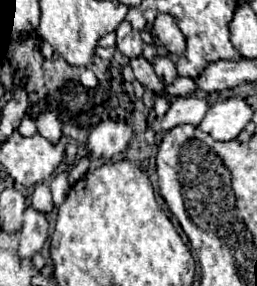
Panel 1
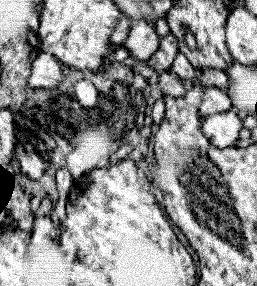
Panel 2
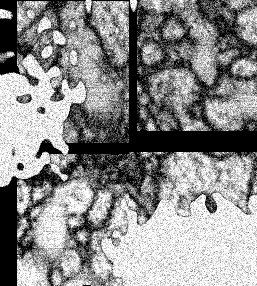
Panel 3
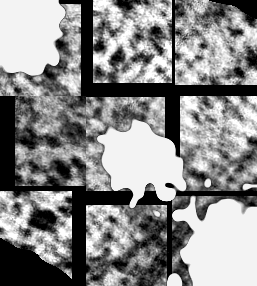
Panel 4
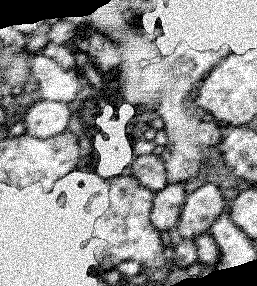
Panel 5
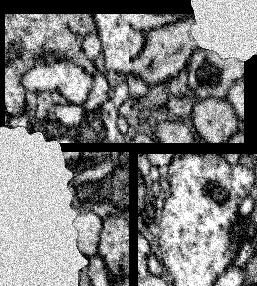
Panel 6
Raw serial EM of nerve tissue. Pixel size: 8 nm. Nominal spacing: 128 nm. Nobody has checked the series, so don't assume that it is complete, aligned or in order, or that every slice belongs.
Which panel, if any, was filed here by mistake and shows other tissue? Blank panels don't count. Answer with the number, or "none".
4

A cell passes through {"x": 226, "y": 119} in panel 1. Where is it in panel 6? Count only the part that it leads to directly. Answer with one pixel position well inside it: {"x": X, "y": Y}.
{"x": 174, "y": 137}

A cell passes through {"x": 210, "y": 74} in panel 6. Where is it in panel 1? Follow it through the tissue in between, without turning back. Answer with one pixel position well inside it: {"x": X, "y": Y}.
{"x": 253, "y": 40}

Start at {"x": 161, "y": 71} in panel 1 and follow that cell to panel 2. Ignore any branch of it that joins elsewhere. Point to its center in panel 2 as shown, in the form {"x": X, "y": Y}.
{"x": 183, "y": 68}

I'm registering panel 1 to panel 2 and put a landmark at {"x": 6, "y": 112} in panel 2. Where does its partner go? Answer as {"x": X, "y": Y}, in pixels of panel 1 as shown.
{"x": 16, "y": 115}

